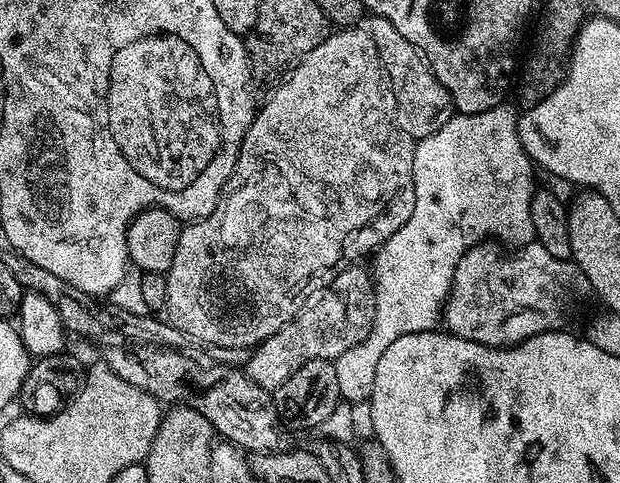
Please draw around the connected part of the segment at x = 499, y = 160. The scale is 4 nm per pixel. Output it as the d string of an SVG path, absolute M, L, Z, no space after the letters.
M503 104L488 108L488 112L475 114L455 113L432 136L415 141L412 156L412 180L416 192L416 204L412 204L412 216L383 246L379 246L372 255L372 277L376 312L374 323L364 340L354 348L348 348L342 356L334 359L336 384L340 384L340 399L343 403L353 404L369 399L376 384L376 364L384 356L394 341L400 336L416 332L428 332L435 329L442 319L446 298L450 294L450 285L456 272L456 264L464 252L468 252L479 242L497 240L517 248L533 241L532 212L530 201L536 189L534 183L535 167L530 157L524 152L518 135L518 118L515 107Z

